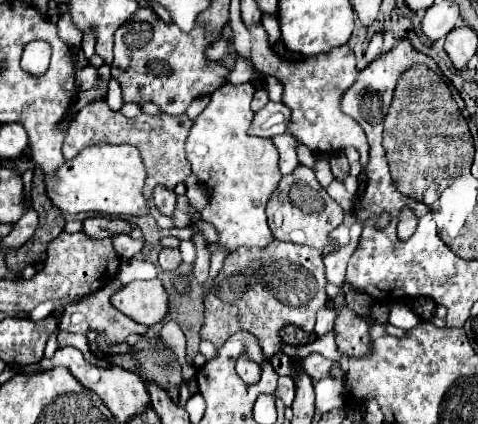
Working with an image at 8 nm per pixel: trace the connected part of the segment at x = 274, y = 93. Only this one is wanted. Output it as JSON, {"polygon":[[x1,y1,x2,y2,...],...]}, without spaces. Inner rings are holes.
{"polygon":[[267,77,263,81,265,81,265,89,269,93,269,99,271,101,279,101,281,99,281,93,283,93,283,85,279,85,279,81,275,81,271,77]]}

